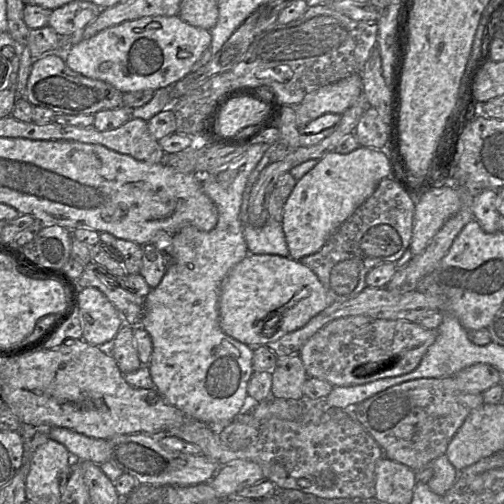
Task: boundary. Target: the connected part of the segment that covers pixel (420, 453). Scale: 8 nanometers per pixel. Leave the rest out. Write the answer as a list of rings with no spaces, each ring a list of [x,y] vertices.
[[[450,376],[415,379],[392,386],[358,404],[351,413],[377,442],[384,457],[418,472],[445,454],[467,416],[483,404],[481,393],[461,391],[456,378]]]

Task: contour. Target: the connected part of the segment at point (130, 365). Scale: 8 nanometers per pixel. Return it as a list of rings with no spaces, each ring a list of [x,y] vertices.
[[[124,324],[120,328],[113,339],[112,357],[123,375],[141,368],[134,340],[134,326]]]

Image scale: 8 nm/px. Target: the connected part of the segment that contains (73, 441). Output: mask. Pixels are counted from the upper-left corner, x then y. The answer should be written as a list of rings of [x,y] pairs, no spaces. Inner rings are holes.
[[[52,427],[50,439],[64,445],[74,460],[88,460],[97,465],[109,462],[108,440],[90,438],[62,427]]]

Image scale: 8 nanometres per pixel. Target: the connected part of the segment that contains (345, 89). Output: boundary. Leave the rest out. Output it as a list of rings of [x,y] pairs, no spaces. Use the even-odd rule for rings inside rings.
[[[354,73],[307,94],[294,107],[299,127],[304,127],[325,113],[342,115],[362,94],[362,74]]]

